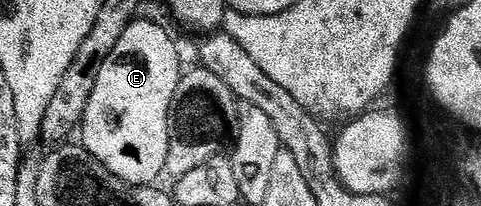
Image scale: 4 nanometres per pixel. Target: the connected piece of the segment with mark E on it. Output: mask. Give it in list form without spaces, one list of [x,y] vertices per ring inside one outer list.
[[[143,18],[127,24],[121,41],[117,41],[113,53],[105,57],[101,73],[97,73],[97,85],[81,124],[81,143],[121,181],[151,185],[167,169],[169,109],[173,93],[177,93],[181,66],[170,33],[161,24]]]

